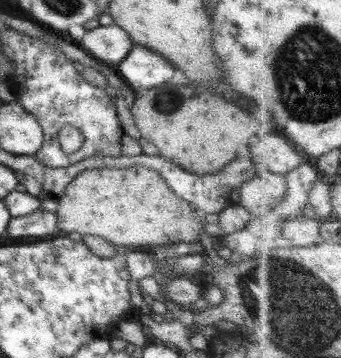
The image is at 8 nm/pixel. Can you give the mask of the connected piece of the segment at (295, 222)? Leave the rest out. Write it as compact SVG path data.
M293 217L285 222L282 236L289 239L293 246L313 247L323 241L320 232L321 222L318 217Z

